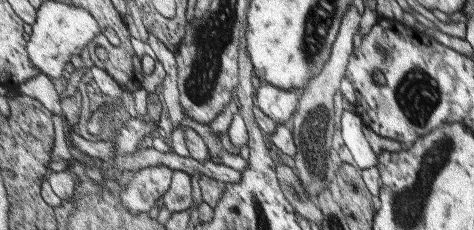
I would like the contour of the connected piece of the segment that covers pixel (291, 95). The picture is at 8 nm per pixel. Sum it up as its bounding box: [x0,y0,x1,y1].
[256,83,303,124]

